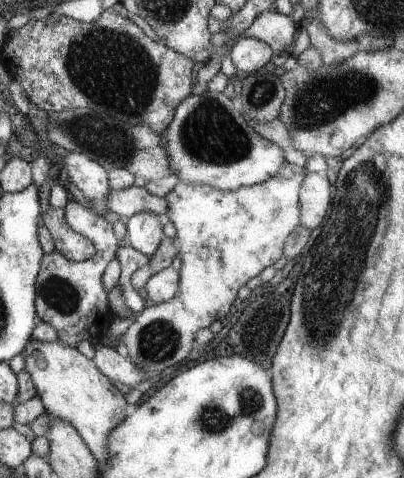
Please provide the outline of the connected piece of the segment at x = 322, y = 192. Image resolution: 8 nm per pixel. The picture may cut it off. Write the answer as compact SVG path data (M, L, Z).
M308 171L300 191L300 225L309 231L319 227L328 215L331 200L331 183L326 174Z

